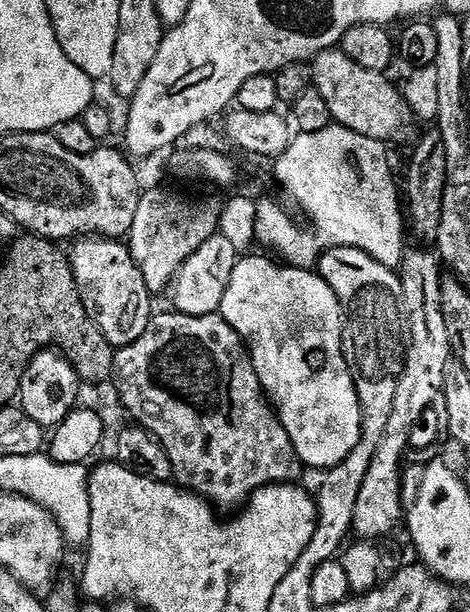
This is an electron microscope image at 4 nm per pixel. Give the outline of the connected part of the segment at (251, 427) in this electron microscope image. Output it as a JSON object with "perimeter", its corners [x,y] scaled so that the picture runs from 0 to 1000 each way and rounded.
{"perimeter":[[[372,507],[360,510],[334,508],[321,526],[311,533],[311,546],[294,552],[277,565],[253,570],[247,575],[247,600],[243,603],[243,629],[255,639],[255,654],[264,667],[283,680],[287,691],[317,708],[326,719],[351,732],[368,758],[370,784],[381,796],[434,812],[445,824],[462,832],[502,830],[528,822],[536,810],[553,797],[568,791],[619,791],[632,783],[630,776],[643,770],[643,760],[626,729],[617,722],[617,709],[600,696],[594,678],[574,665],[574,655],[562,645],[562,632],[549,624],[549,611],[536,596],[536,583],[528,574],[526,562],[513,556],[502,544],[466,513],[449,516],[406,516],[387,513]]]}

